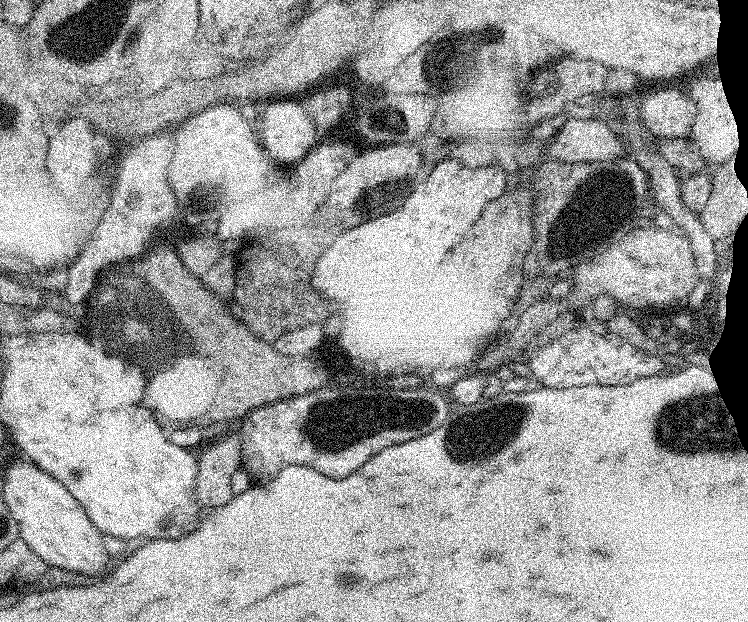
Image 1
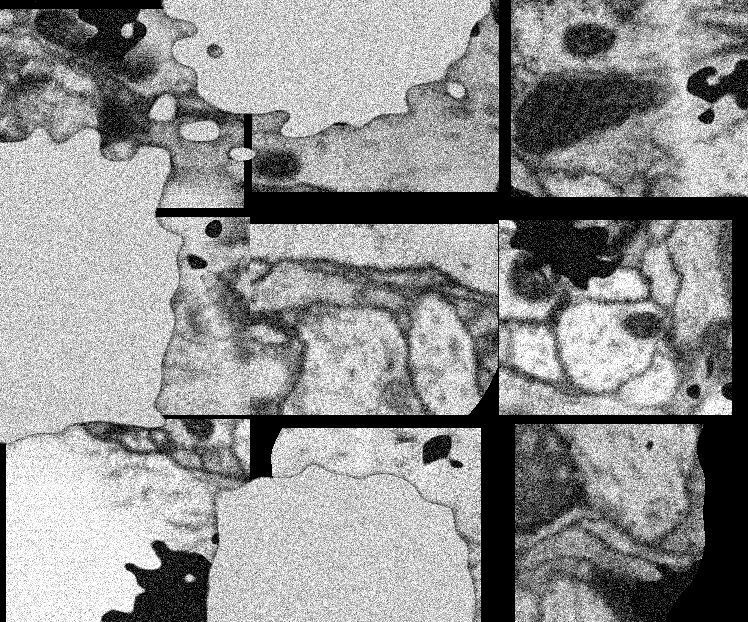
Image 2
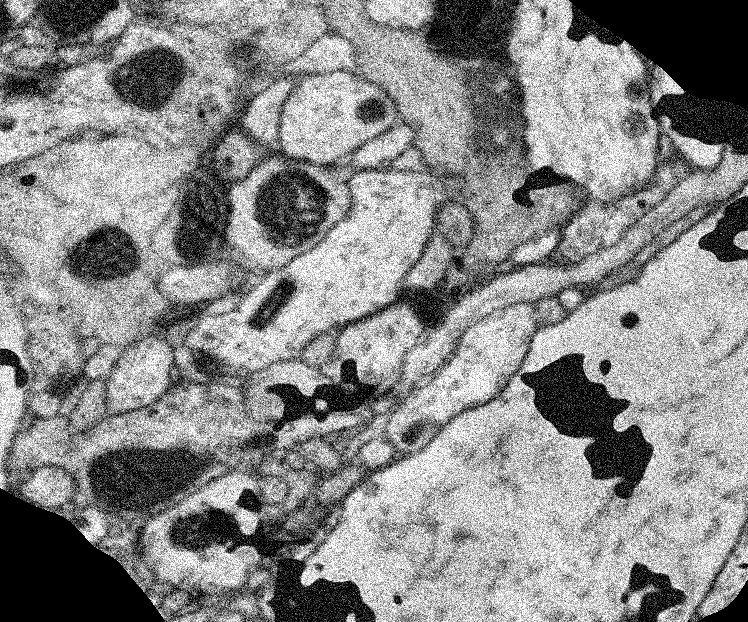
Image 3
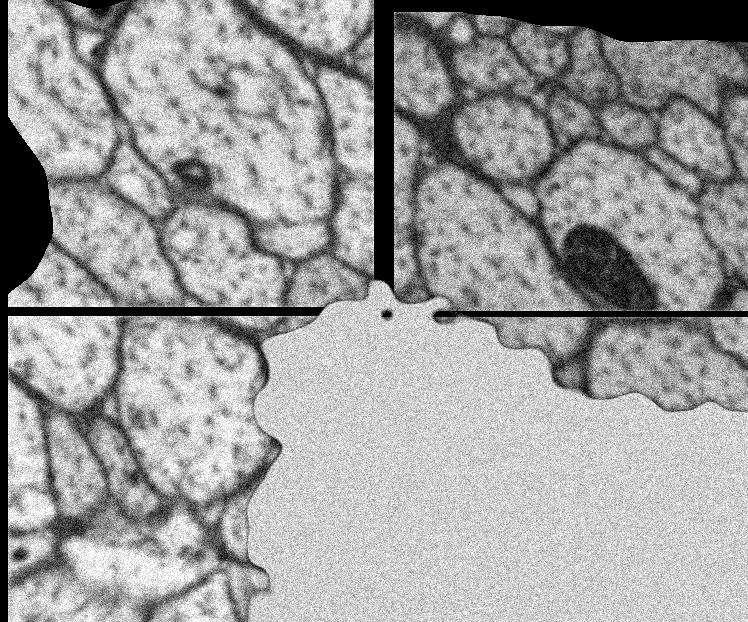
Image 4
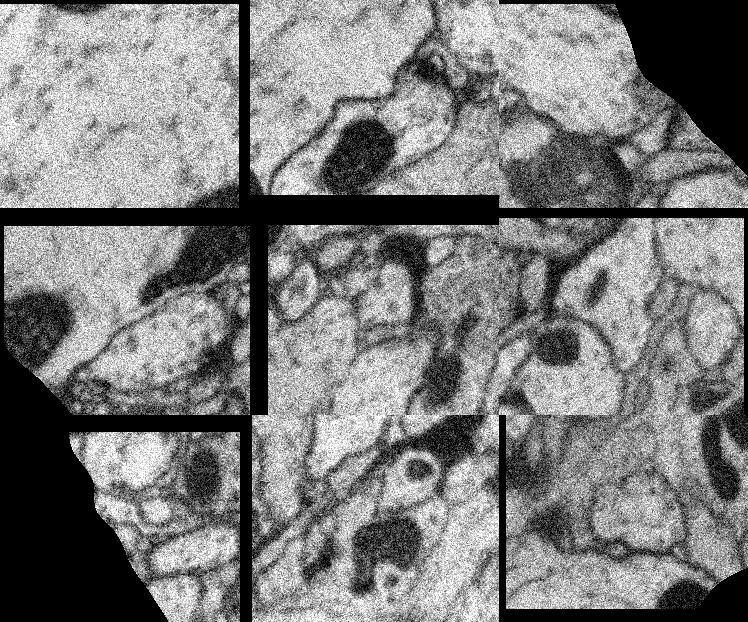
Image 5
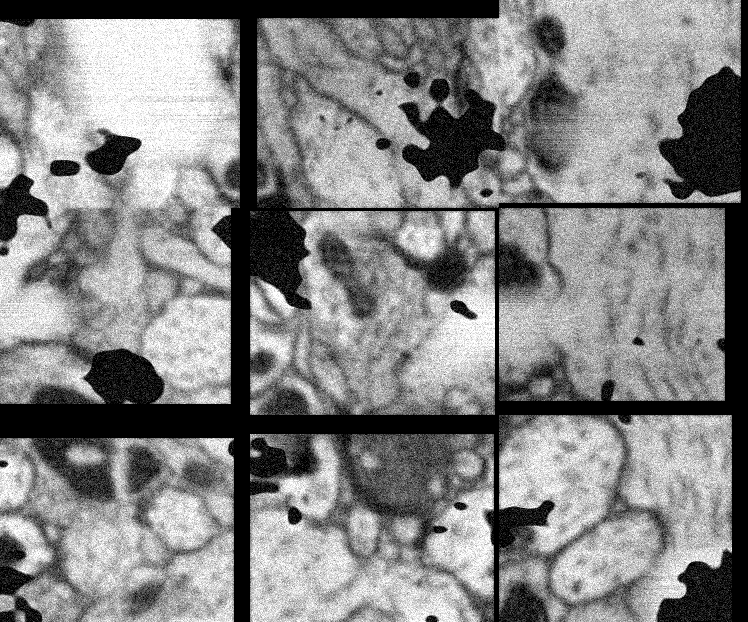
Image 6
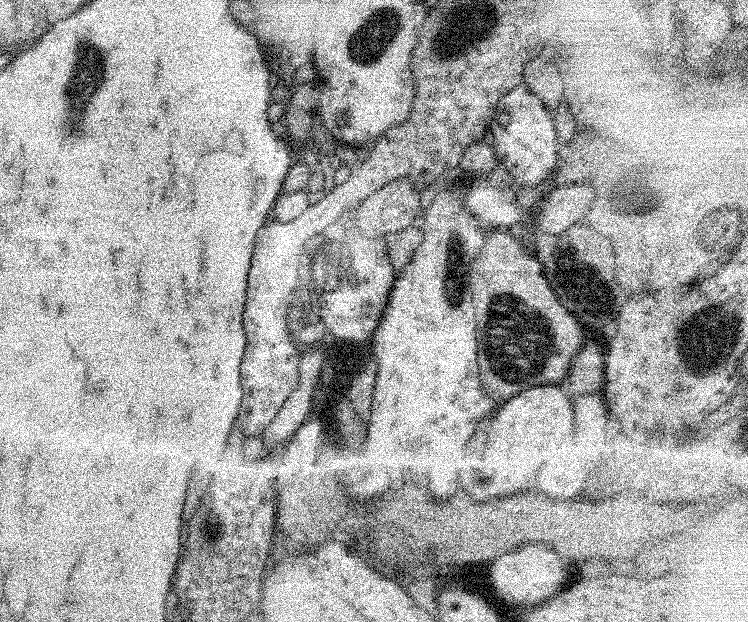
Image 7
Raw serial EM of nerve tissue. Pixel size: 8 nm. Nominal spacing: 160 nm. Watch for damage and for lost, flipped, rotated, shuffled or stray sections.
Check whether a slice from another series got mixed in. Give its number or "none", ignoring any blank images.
4

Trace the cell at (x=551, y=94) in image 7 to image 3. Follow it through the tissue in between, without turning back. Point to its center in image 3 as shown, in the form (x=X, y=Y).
(x=91, y=411)

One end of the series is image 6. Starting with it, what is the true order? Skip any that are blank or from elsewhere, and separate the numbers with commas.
6, 5, 1, 2, 3, 7

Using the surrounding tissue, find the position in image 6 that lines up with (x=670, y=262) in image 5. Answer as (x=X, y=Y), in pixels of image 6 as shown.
(x=280, y=524)

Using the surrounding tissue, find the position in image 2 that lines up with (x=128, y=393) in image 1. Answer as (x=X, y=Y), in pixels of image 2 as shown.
(x=304, y=404)

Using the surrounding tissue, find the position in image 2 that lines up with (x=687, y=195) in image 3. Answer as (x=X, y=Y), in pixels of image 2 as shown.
(x=407, y=306)

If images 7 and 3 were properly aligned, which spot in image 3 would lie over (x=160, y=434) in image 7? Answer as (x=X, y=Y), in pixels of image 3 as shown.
(x=620, y=361)

